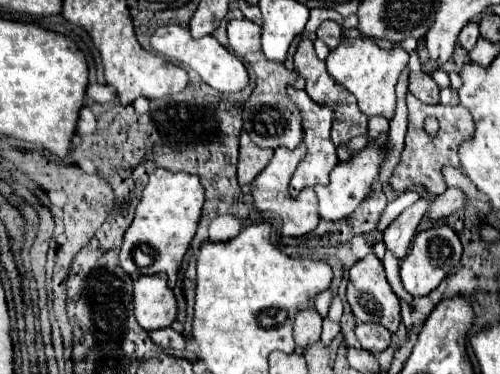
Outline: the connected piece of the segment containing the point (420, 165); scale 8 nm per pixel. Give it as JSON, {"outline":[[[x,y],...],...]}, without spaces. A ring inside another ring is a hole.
{"outline":[[[407,94],[407,108],[409,108],[409,130],[407,130],[407,138],[405,138],[405,150],[401,154],[399,164],[393,170],[389,184],[395,192],[423,188],[429,194],[443,194],[447,184],[443,180],[441,168],[447,164],[459,168],[457,144],[465,136],[469,136],[469,132],[473,132],[473,120],[469,120],[469,112],[465,112],[465,108],[461,108],[461,106],[441,106],[441,104],[425,106],[411,94]],[[427,116],[433,116],[439,122],[439,132],[435,136],[429,136],[425,132],[423,122]]]}

